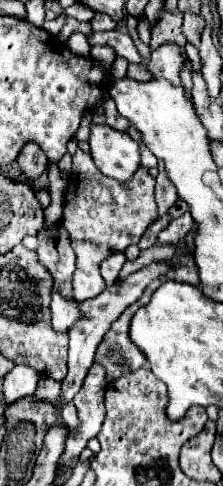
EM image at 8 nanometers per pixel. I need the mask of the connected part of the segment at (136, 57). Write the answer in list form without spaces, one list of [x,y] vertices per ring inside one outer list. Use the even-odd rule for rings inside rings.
[[[111,29],[111,31],[91,31],[89,33],[89,45],[107,45],[111,47],[117,55],[125,57],[129,63],[147,63],[147,59],[143,59],[133,43],[133,39],[119,31],[119,29]]]

